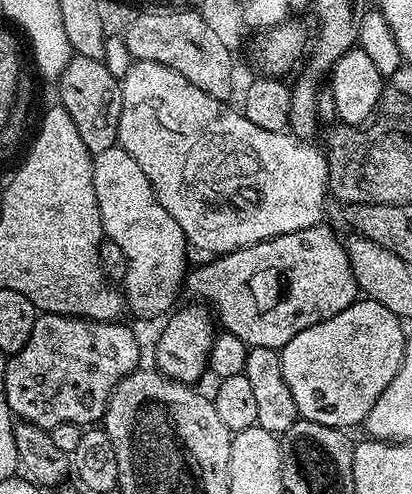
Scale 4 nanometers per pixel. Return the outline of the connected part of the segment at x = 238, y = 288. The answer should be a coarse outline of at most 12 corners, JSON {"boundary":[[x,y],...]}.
{"boundary":[[324,227],[217,255],[186,277],[249,348],[358,298]]}

